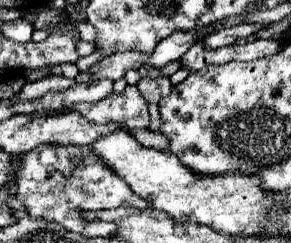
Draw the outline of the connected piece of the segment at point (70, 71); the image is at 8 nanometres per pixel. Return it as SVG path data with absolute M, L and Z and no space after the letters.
M59 64L51 68L51 75L62 75L74 79L78 74L76 65Z

